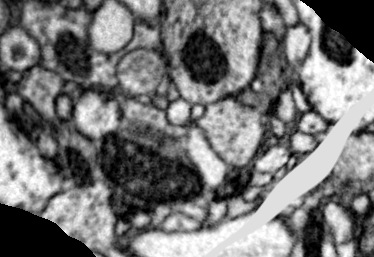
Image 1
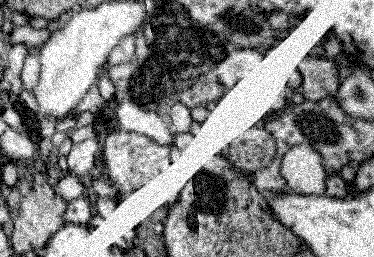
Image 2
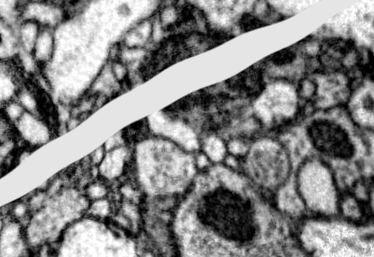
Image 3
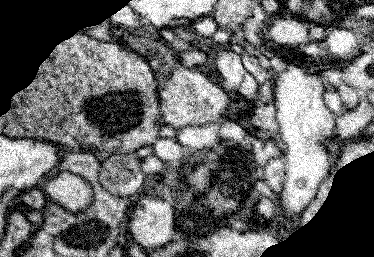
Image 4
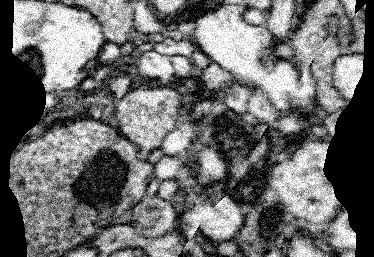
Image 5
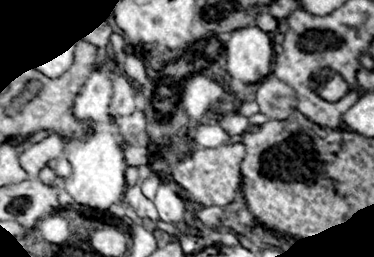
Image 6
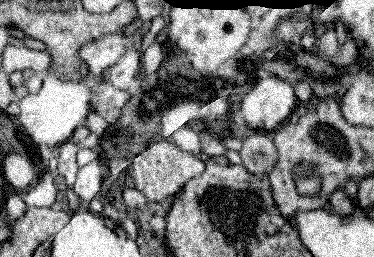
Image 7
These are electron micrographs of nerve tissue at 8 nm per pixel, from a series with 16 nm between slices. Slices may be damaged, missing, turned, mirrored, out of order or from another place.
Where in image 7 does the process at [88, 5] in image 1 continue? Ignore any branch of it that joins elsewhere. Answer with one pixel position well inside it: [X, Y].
[344, 206]

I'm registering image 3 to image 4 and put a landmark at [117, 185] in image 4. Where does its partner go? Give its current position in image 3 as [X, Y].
[277, 157]

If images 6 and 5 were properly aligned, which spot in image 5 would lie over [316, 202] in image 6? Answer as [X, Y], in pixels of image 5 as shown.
[52, 173]

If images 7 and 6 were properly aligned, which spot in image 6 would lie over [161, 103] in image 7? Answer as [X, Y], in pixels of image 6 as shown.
[171, 97]

